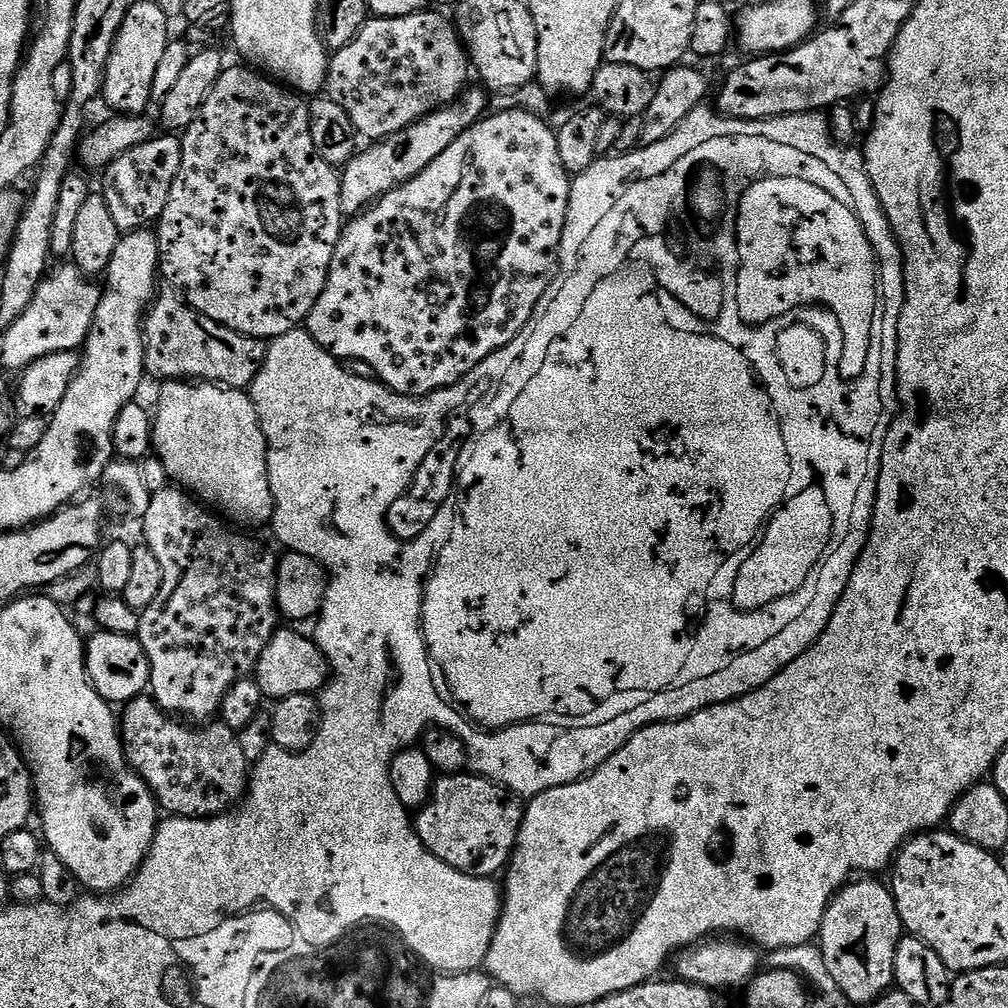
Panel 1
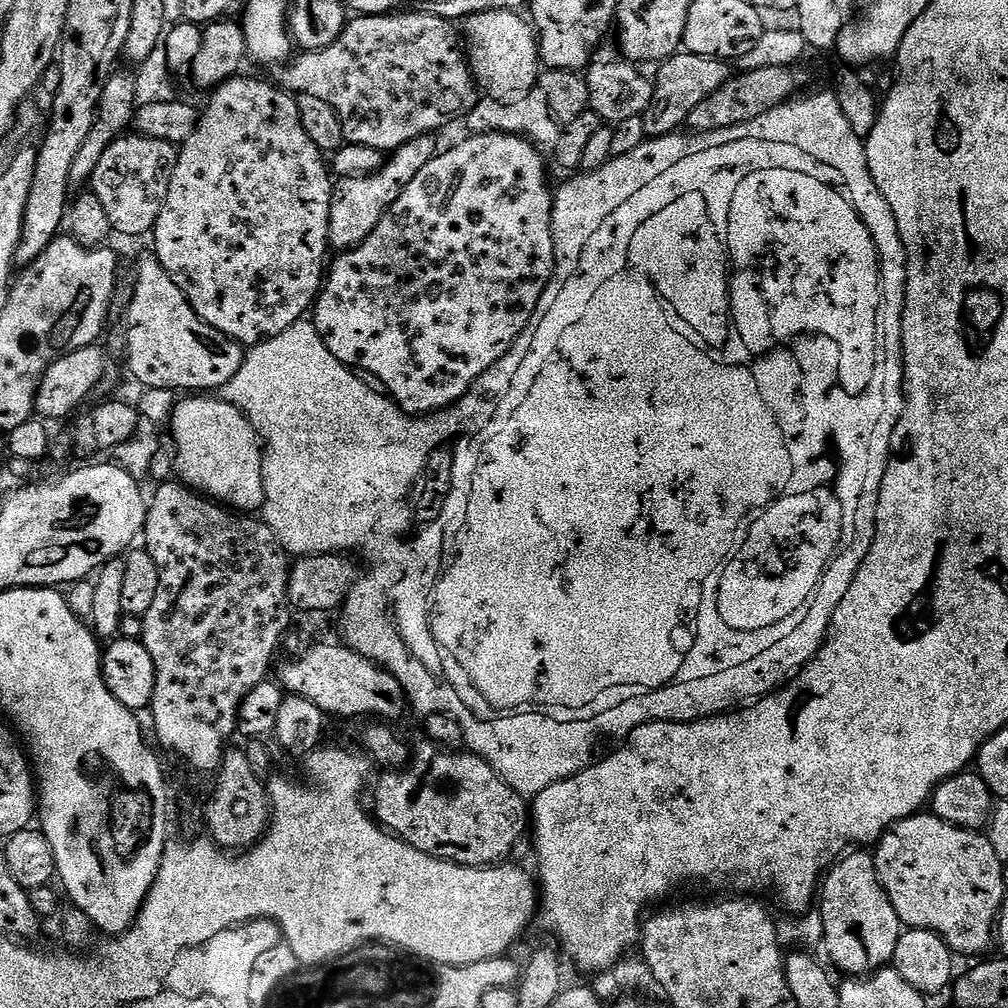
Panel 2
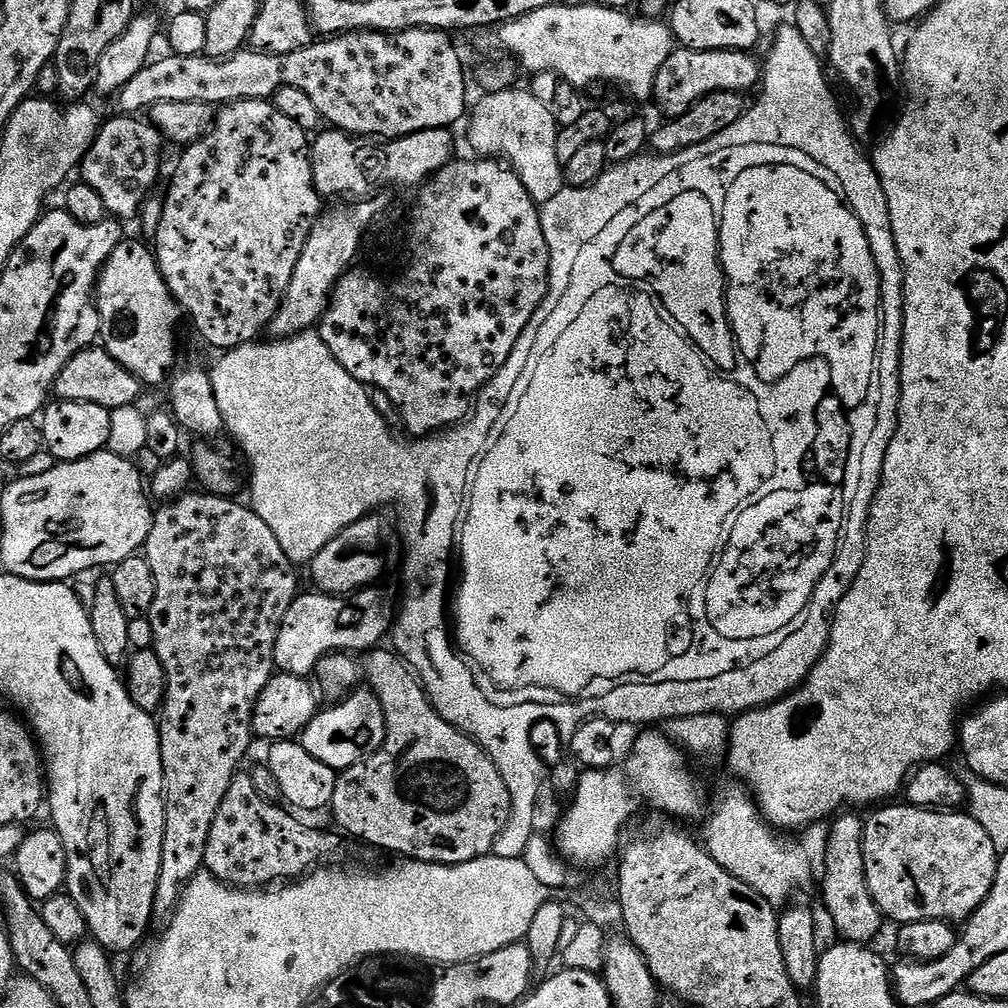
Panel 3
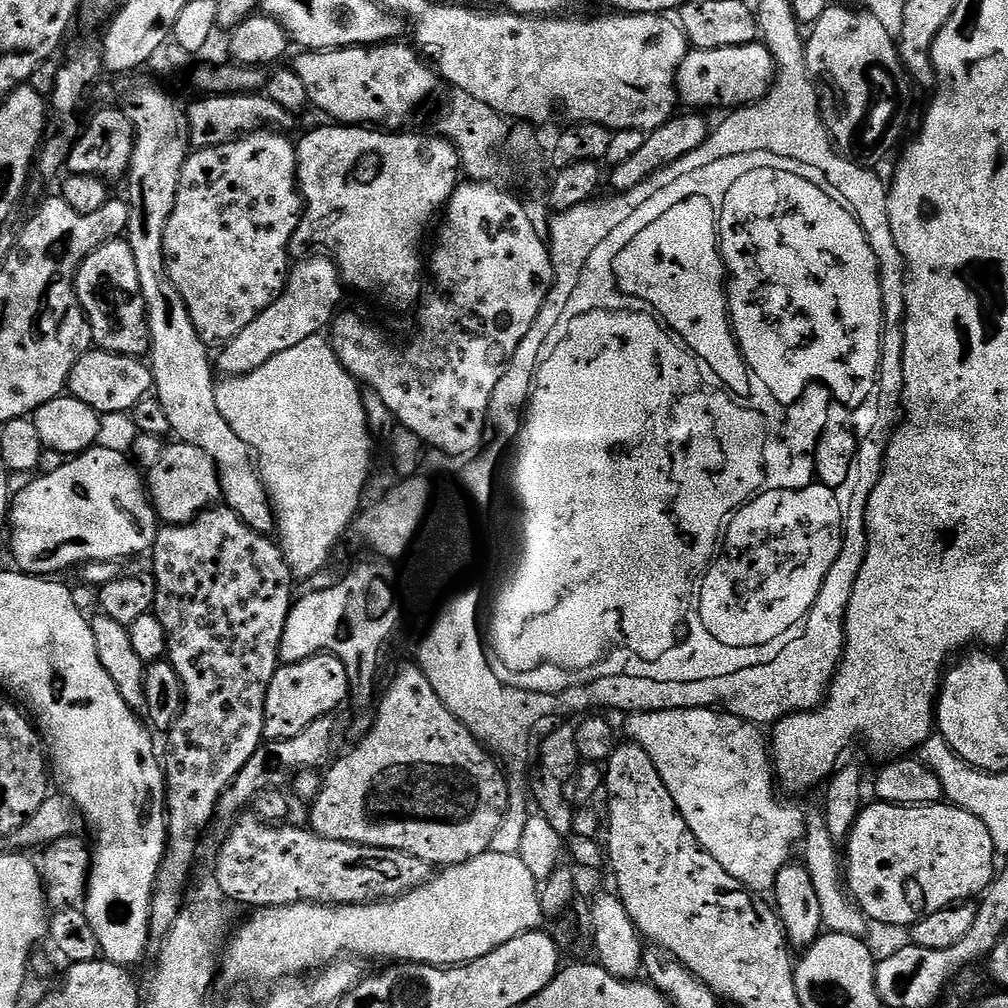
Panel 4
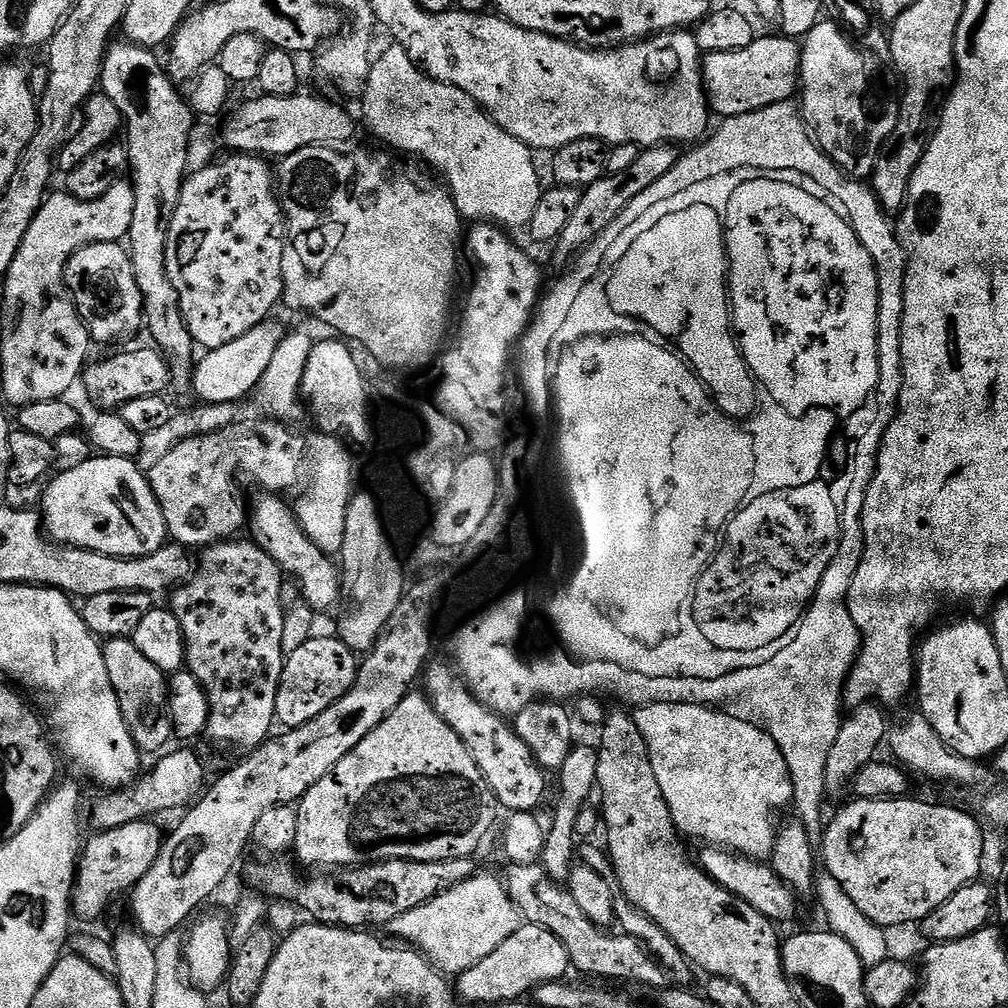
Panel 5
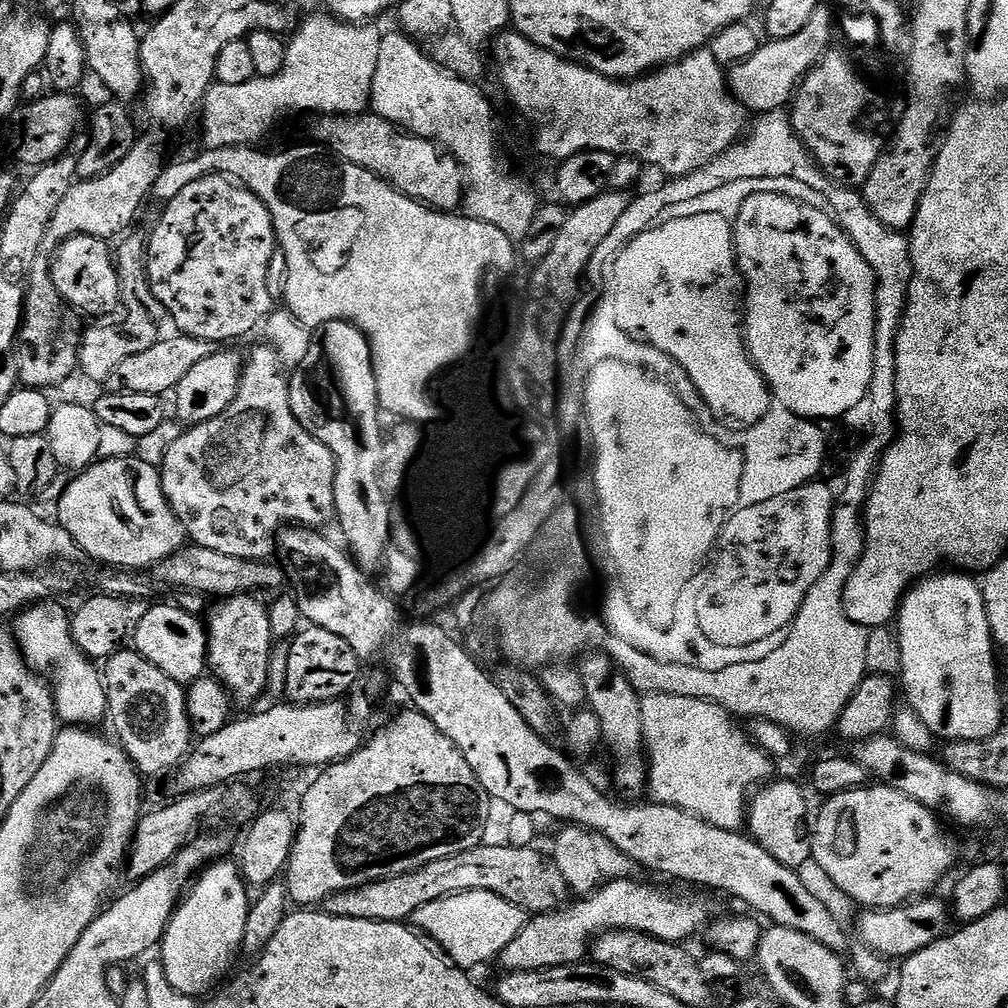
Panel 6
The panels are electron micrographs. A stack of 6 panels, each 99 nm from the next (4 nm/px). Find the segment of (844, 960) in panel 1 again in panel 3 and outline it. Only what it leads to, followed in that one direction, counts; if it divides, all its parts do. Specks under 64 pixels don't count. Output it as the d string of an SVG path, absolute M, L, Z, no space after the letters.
M844 810L831 821L828 841L824 844L824 908L836 927L841 941L871 945L880 932L882 913L866 886L864 862L864 820L855 811Z

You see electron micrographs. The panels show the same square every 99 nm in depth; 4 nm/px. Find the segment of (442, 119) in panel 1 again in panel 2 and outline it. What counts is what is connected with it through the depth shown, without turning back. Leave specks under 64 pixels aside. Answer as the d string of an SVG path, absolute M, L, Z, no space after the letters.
M420 136L391 153L377 172L371 172L368 176L346 176L333 183L328 219L328 243L333 249L357 248L368 237L370 230L382 222L382 214L398 202L402 190L406 190L415 176L438 155L434 141L432 136Z

